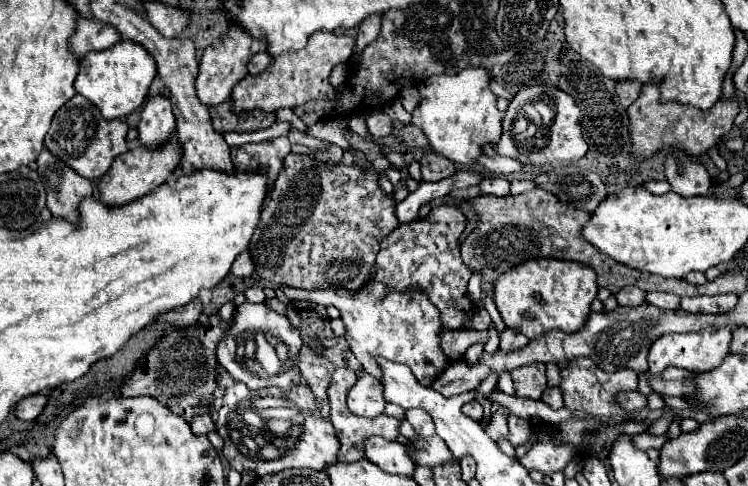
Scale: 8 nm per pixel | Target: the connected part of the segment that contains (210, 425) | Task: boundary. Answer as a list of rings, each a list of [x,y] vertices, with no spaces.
[[[199,415],[189,425],[191,425],[191,429],[193,429],[195,435],[207,435],[207,433],[215,431],[215,423],[213,423],[211,415]]]

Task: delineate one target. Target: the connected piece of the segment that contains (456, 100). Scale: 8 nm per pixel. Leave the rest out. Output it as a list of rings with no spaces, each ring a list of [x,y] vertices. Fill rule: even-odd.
[[[463,69],[457,75],[433,75],[431,79],[425,79],[419,85],[421,103],[411,113],[411,125],[421,127],[425,137],[429,139],[429,145],[435,153],[459,163],[459,165],[475,165],[477,159],[483,155],[485,145],[497,145],[501,139],[501,113],[495,105],[497,97],[489,89],[489,75],[483,69]]]

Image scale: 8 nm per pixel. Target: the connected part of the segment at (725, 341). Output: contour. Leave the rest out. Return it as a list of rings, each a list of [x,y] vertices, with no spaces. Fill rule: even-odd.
[[[731,327],[723,329],[707,329],[699,333],[671,333],[657,339],[649,349],[649,373],[661,375],[669,365],[693,369],[693,371],[711,371],[711,367],[717,367],[729,353],[729,341],[731,341]]]

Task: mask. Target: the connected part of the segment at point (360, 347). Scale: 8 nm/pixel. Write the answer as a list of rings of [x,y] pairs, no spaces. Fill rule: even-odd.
[[[367,281],[359,291],[327,289],[327,291],[308,291],[285,287],[289,299],[313,301],[319,305],[335,305],[341,311],[341,319],[347,327],[345,339],[361,361],[363,369],[371,373],[377,381],[383,381],[383,369],[377,359],[387,359],[407,365],[419,383],[433,383],[451,365],[451,359],[441,349],[441,313],[427,299],[425,291],[411,287],[409,291],[387,291],[381,281]]]

